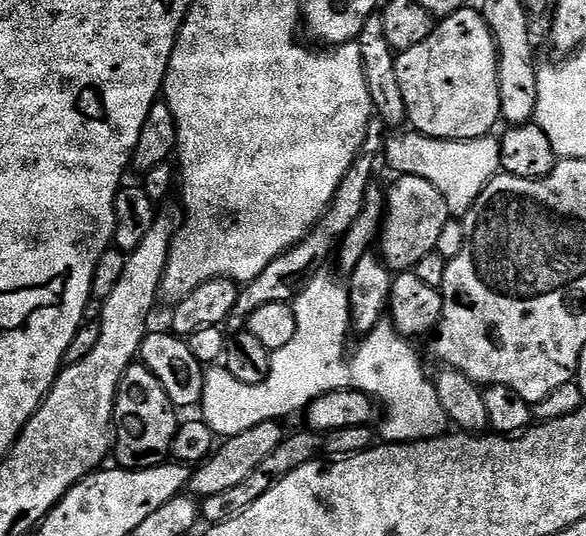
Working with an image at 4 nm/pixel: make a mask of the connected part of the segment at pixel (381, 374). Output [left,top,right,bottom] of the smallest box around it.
[198,272,449,443]

